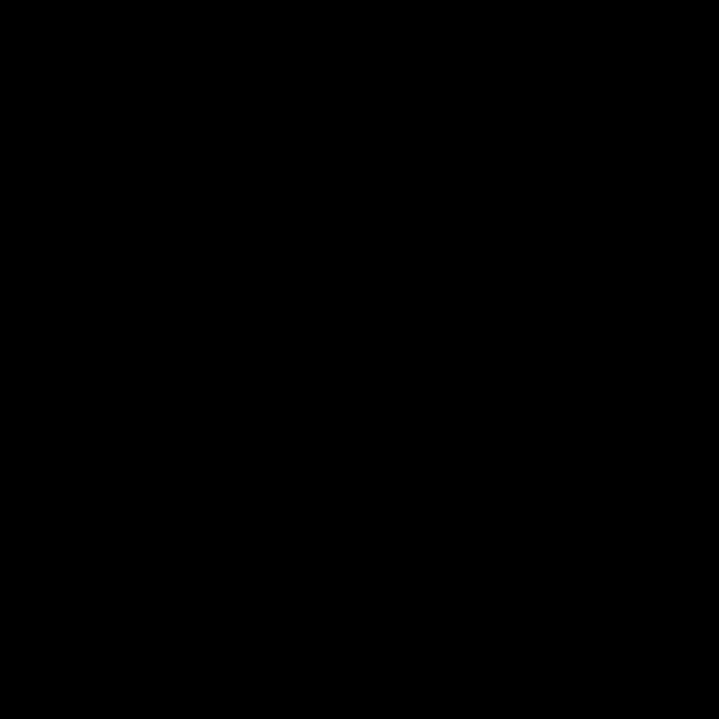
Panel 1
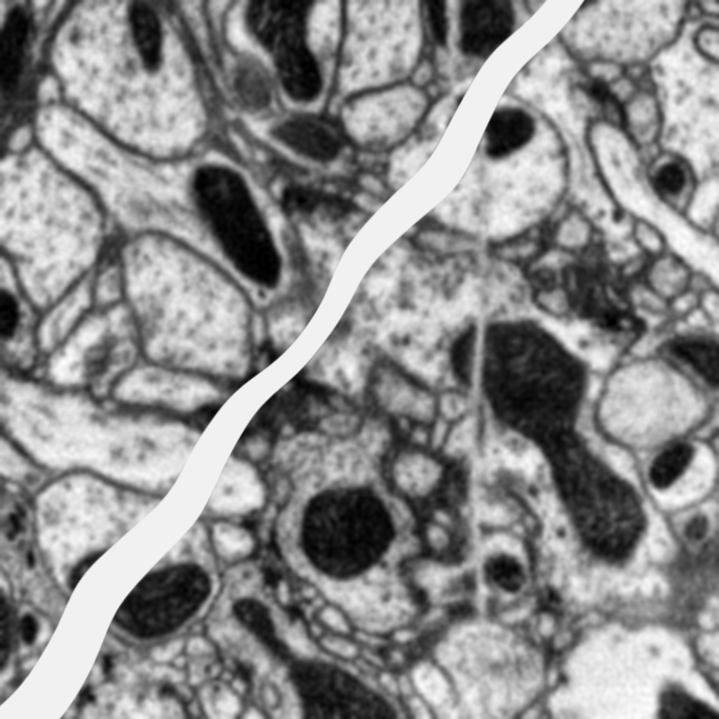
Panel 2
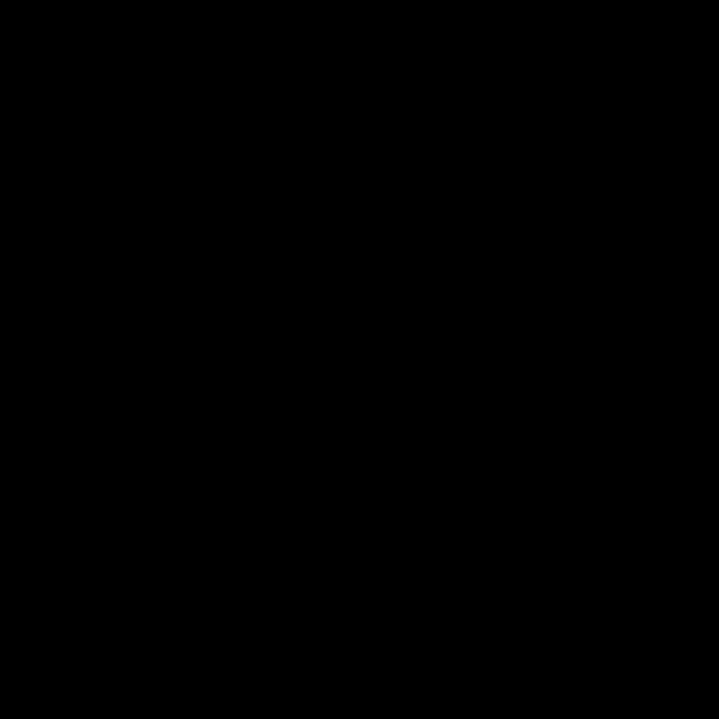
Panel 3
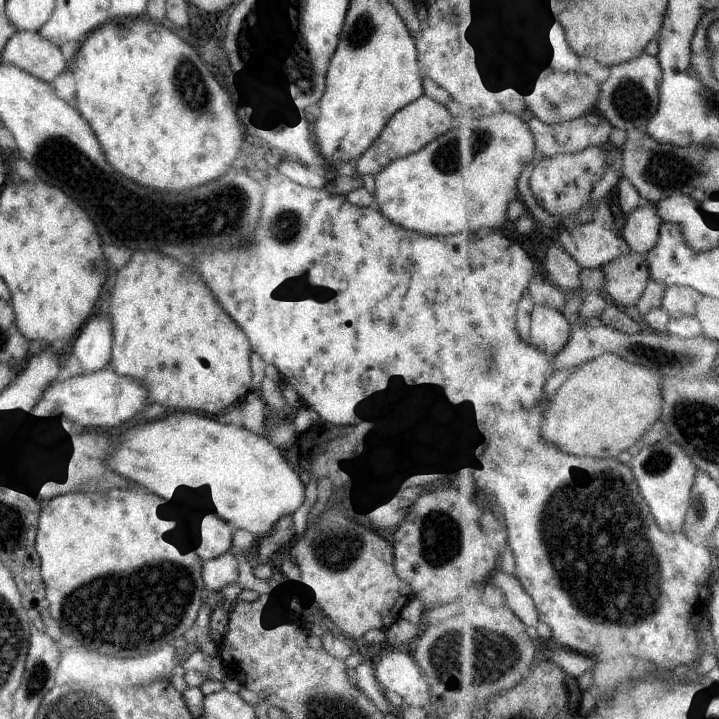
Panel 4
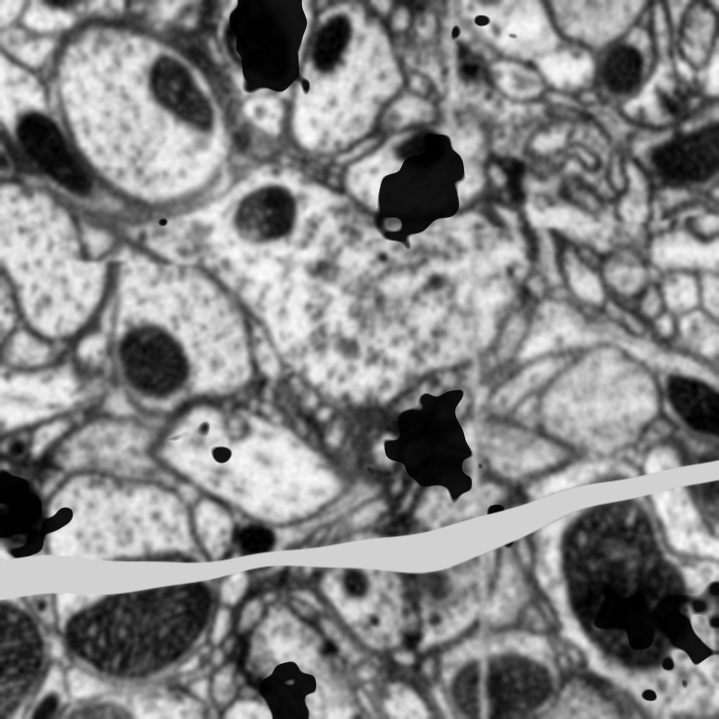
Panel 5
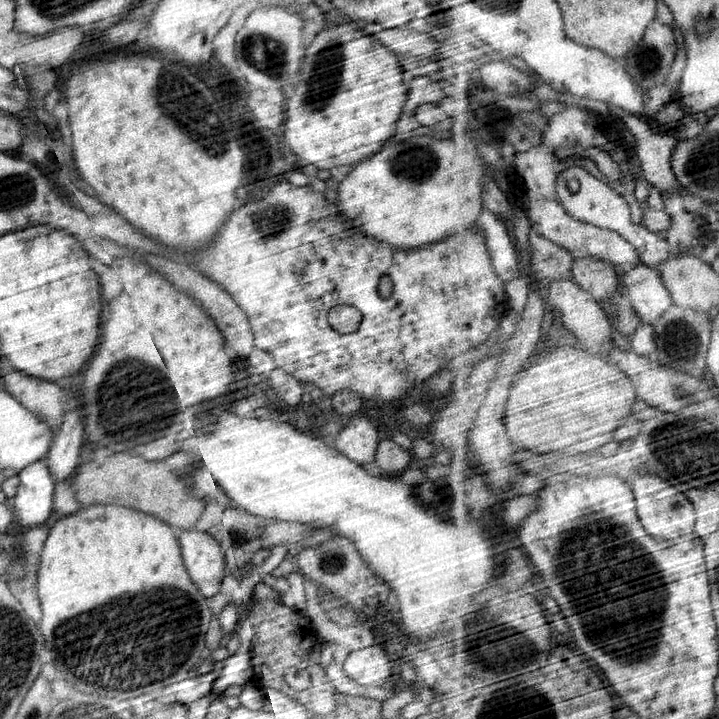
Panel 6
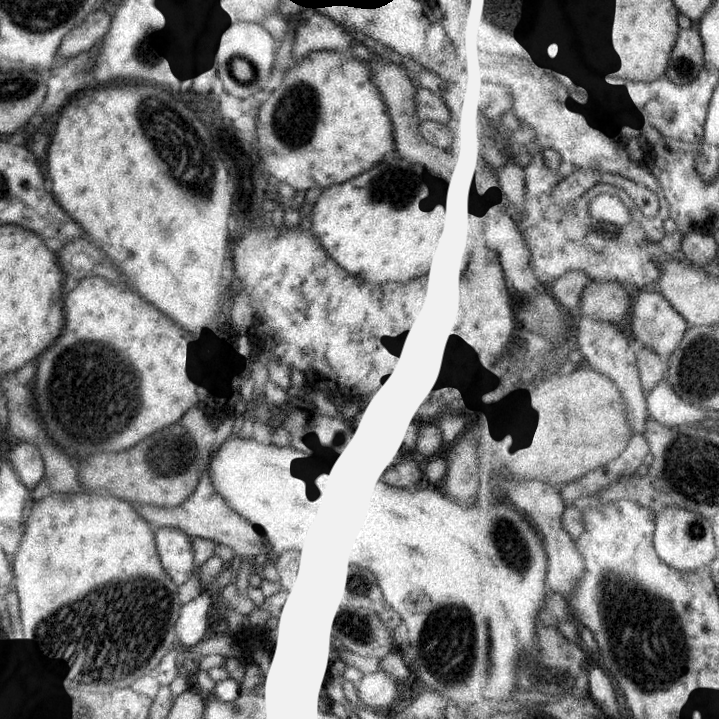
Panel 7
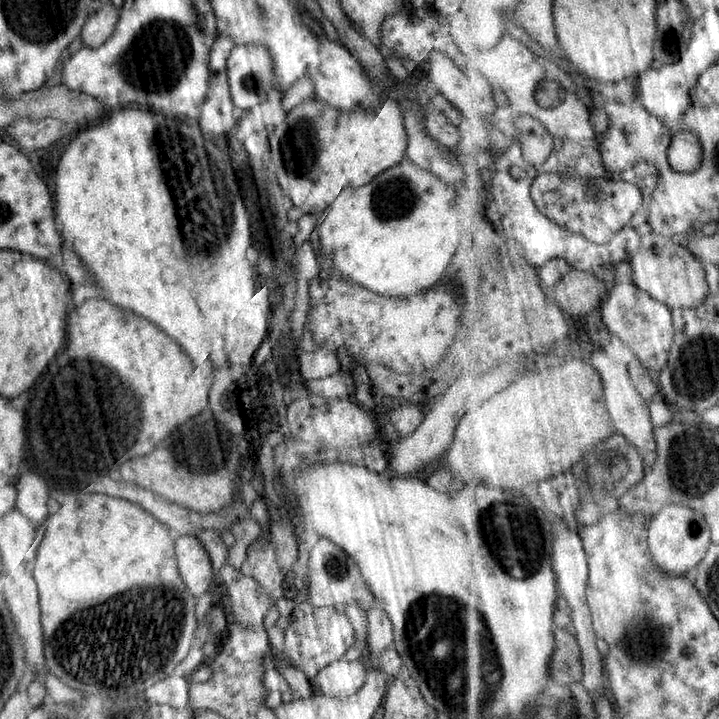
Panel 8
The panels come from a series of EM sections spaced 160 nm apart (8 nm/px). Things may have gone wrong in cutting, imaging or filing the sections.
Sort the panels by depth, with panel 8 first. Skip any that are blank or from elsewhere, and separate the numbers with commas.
8, 7, 6, 5, 4, 2

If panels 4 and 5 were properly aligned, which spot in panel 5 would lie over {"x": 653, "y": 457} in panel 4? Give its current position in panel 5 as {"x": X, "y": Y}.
{"x": 664, "y": 448}

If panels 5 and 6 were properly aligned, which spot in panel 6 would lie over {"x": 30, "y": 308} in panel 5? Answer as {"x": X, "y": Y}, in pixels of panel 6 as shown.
{"x": 27, "y": 340}

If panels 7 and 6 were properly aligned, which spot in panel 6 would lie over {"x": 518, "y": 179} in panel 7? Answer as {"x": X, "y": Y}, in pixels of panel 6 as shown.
{"x": 500, "y": 162}

